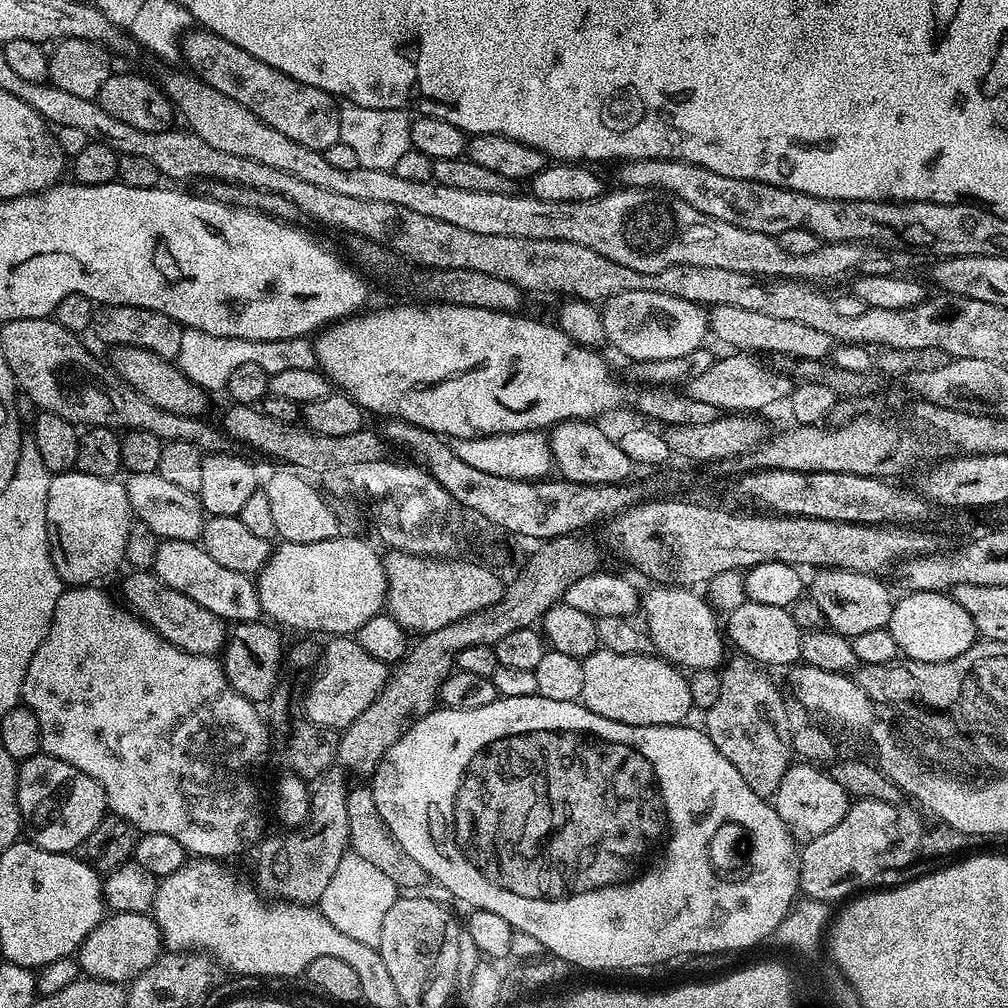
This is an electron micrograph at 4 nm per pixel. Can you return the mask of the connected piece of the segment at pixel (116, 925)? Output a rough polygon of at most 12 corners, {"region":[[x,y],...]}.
{"region":[[146,912],[105,915],[78,949],[80,971],[127,985],[162,954]]}

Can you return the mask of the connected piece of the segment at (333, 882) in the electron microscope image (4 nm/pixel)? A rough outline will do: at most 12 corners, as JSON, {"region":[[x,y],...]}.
{"region":[[345,854],[318,907],[375,948],[398,889]]}

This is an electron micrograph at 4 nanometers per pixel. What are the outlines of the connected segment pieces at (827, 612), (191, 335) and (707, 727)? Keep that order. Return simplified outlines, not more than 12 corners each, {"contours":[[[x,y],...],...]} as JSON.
{"contours":[[[822,568],[810,599],[846,637],[887,628],[881,577]],[[185,328],[174,361],[205,393],[256,362],[269,376],[317,367],[308,338],[254,342]],[[749,656],[719,669],[703,713],[722,758],[754,794],[775,797],[790,744],[768,716],[788,708]]]}

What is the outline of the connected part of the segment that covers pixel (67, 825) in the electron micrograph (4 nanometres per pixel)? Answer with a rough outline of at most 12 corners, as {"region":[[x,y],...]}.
{"region":[[47,754],[19,765],[27,839],[75,853],[109,811],[102,786]]}

